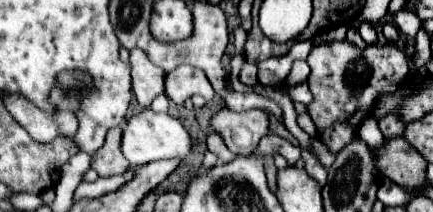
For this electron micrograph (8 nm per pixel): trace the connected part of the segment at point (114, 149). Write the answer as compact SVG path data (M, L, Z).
M111 128L107 132L105 144L91 156L91 168L99 176L123 174L129 168L129 162L123 158L123 154L119 150L119 140L121 140L121 128Z

